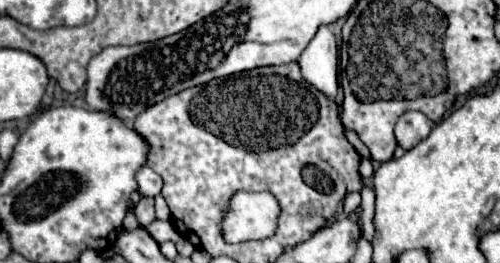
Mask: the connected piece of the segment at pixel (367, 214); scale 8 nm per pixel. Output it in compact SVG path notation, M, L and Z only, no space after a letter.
M361 188L361 224L363 224L363 236L367 240L373 238L373 210L375 210L375 194L371 188Z

